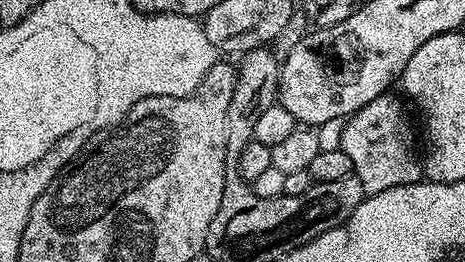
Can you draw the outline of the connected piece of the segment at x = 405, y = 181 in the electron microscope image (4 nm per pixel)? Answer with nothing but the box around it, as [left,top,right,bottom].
[339,94,423,196]

